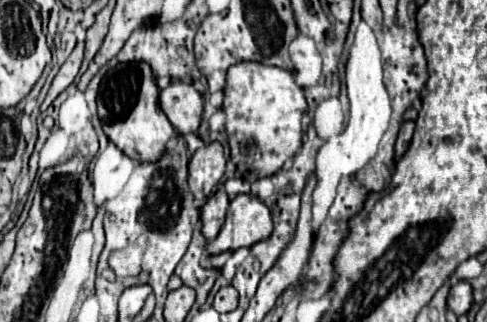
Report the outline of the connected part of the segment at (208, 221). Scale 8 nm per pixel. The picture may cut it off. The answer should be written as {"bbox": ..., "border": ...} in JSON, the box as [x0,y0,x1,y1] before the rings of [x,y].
{"bbox":[200,190,228,240],"border":[[[218,190],[214,196],[206,200],[206,204],[200,208],[200,220],[202,220],[202,234],[204,238],[212,240],[220,232],[224,224],[224,216],[228,210],[228,196],[224,190]]]}

